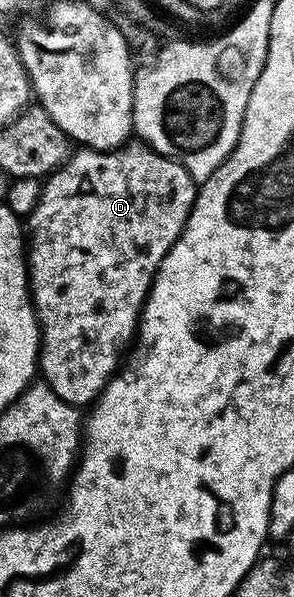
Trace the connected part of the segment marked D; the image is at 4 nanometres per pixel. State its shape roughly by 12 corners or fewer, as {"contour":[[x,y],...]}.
{"contour":[[76,147],[29,218],[42,383],[90,406],[197,182]]}

